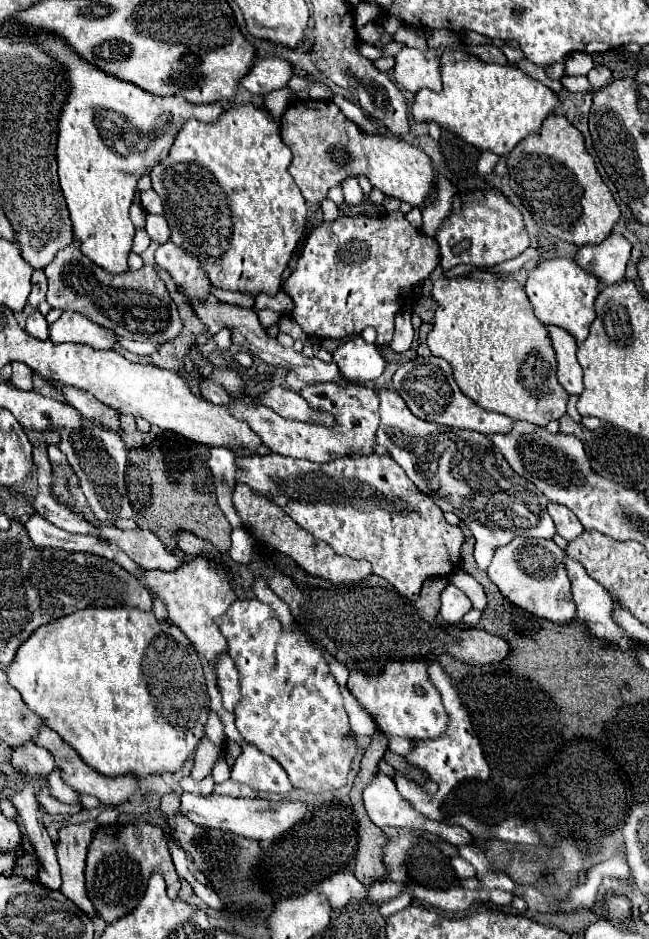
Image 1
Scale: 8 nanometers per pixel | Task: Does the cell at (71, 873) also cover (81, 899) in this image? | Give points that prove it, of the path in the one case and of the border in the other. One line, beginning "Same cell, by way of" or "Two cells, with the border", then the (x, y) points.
Same cell, by way of (73, 887)

